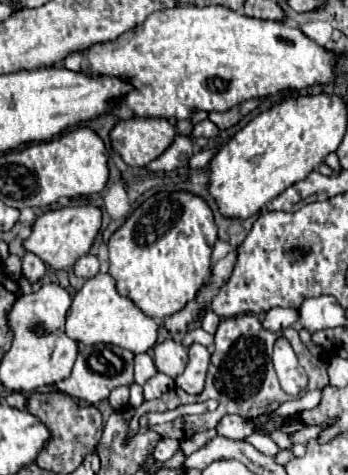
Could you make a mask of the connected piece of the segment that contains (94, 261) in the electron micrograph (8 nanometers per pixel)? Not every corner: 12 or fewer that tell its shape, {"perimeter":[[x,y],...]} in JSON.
{"perimeter":[[82,256],[74,264],[76,276],[92,278],[100,270],[98,258]]}

